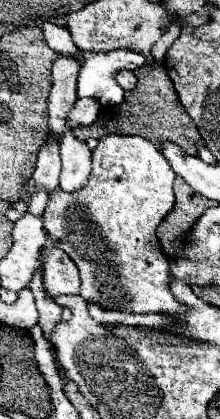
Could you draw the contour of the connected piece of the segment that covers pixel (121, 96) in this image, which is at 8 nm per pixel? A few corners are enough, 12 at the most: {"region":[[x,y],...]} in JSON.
{"region":[[125,49],[85,52],[77,96],[103,106],[125,100],[115,74],[137,70],[145,56]]}

